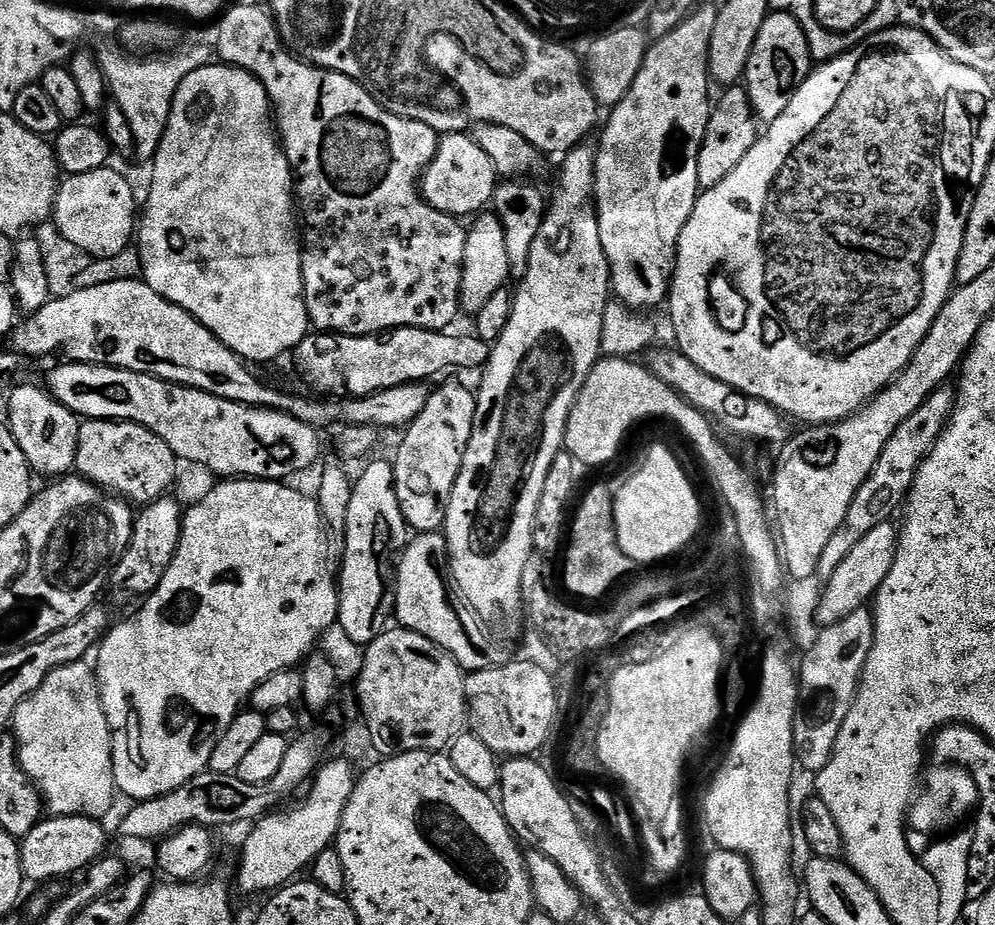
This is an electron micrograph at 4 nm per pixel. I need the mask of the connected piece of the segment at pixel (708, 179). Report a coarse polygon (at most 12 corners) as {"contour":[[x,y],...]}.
{"contour":[[747,87],[715,101],[698,154],[701,189],[750,154],[758,117]]}

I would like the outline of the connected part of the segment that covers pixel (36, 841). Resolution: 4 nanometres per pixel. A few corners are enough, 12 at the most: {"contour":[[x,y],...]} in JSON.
{"contour":[[94,816],[41,819],[19,841],[25,877],[83,873],[105,855]]}

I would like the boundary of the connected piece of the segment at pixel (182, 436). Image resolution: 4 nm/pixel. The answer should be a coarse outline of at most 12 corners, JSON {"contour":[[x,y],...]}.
{"contour":[[63,363],[52,397],[217,477],[284,482],[321,433],[169,380]]}

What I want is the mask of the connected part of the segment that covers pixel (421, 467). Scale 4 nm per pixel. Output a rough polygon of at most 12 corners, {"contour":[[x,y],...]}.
{"contour":[[444,384],[391,461],[413,533],[444,527],[476,392]]}

